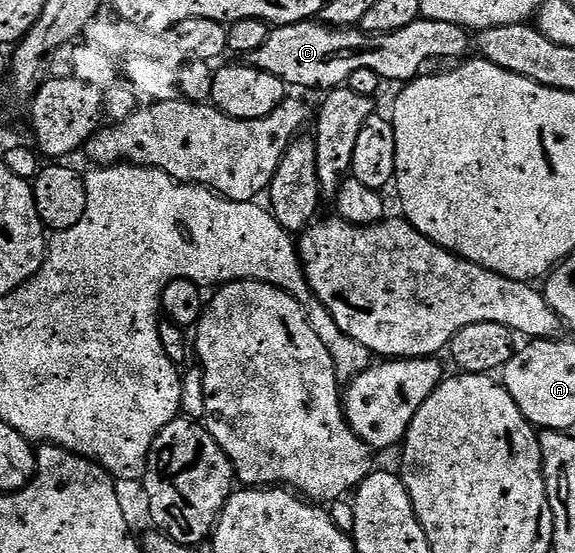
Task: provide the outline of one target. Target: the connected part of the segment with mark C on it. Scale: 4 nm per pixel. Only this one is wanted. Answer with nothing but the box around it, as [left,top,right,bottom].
[246,17,470,92]

